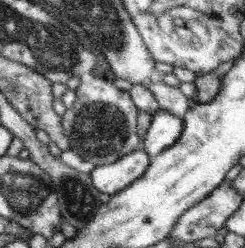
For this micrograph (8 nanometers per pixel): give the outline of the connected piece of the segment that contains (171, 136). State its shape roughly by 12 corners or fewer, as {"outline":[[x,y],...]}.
{"outline":[[158,110],[143,141],[150,158],[177,142],[183,119]]}

